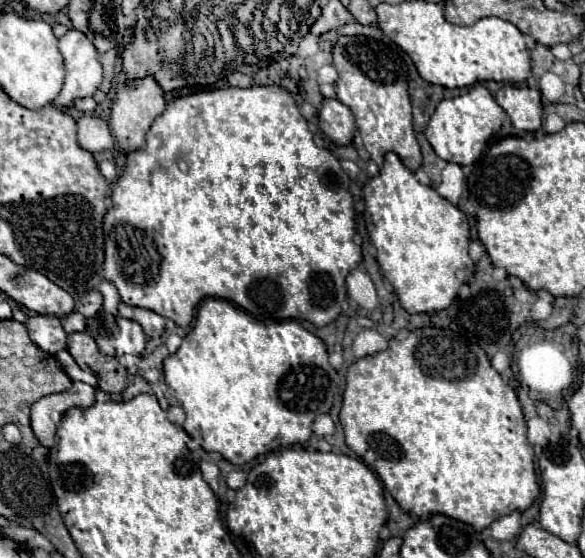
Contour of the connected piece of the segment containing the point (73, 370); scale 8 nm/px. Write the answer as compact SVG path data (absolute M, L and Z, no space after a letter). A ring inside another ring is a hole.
M67 350L59 351L55 357L61 368L65 371L68 377L72 379L72 381L88 382L88 384L93 387L98 386L97 378L91 372L86 372L80 369L73 357L68 354Z

